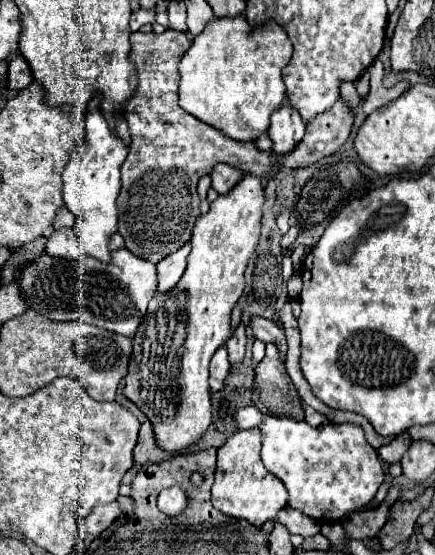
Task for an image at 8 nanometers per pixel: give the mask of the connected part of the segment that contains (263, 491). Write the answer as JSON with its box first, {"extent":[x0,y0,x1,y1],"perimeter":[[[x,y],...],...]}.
{"extent":[211,429,287,527],"perimeter":[[[247,429],[235,431],[223,447],[217,449],[217,469],[215,469],[215,483],[211,489],[213,507],[219,509],[223,515],[245,519],[257,527],[265,521],[275,519],[275,515],[287,505],[287,489],[279,477],[269,473],[259,457],[261,451],[261,431]]]}

